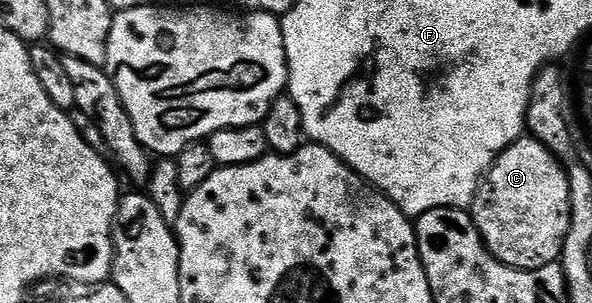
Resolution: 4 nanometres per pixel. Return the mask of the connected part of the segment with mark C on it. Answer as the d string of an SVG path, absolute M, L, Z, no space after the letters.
M518 138L491 165L469 213L496 260L518 270L536 270L559 262L571 223L571 182L555 154L536 138Z

